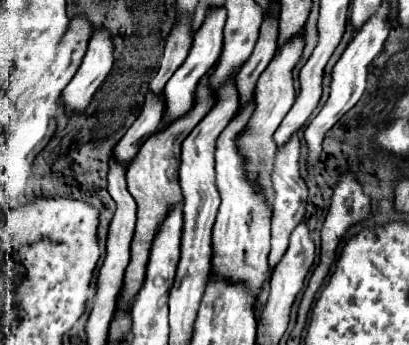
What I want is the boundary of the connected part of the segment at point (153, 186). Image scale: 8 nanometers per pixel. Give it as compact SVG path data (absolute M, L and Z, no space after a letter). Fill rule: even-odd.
M211 68L197 84L195 90L195 102L191 106L191 110L187 114L183 114L181 118L173 120L167 128L155 132L153 136L149 136L149 140L139 148L139 152L135 154L135 158L129 164L127 170L127 186L129 192L133 194L135 202L137 202L137 228L135 228L135 236L131 242L131 262L125 270L125 288L123 288L123 300L119 306L127 306L133 302L133 298L137 296L143 280L145 280L145 266L149 260L149 250L151 250L151 242L153 236L161 224L161 220L165 218L167 210L175 204L179 204L181 198L181 188L179 188L179 164L181 164L181 142L189 136L189 132L205 118L205 114L211 110L213 106L213 90L209 84L211 74L215 72L215 68Z

